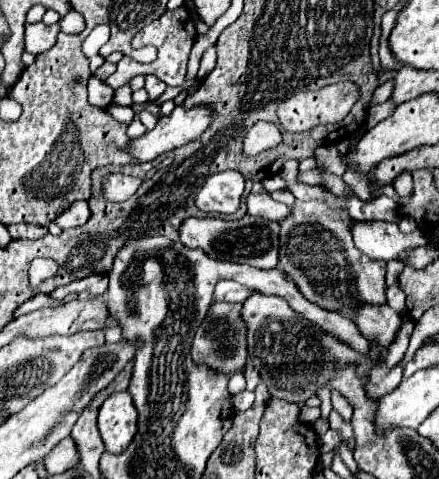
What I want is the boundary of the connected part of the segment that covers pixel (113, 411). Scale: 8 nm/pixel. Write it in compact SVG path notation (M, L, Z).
M127 391L113 393L99 409L99 431L109 453L123 453L135 437L137 409Z

